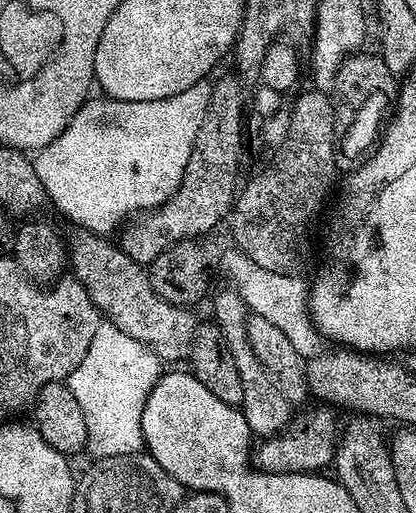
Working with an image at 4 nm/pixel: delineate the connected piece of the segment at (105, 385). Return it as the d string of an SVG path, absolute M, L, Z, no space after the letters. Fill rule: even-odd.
M101 323L97 327L97 335L93 335L93 343L89 343L89 351L85 351L85 359L81 359L79 366L71 372L65 382L73 391L81 411L85 411L87 449L95 452L96 458L129 455L138 453L144 448L142 411L145 410L145 396L141 395L141 389L144 394L153 391L160 376L161 362L152 349L147 349L141 343L137 343L137 339L129 339L129 335L125 335L125 331L121 331L116 325ZM142 377L143 386L139 393L138 385Z

